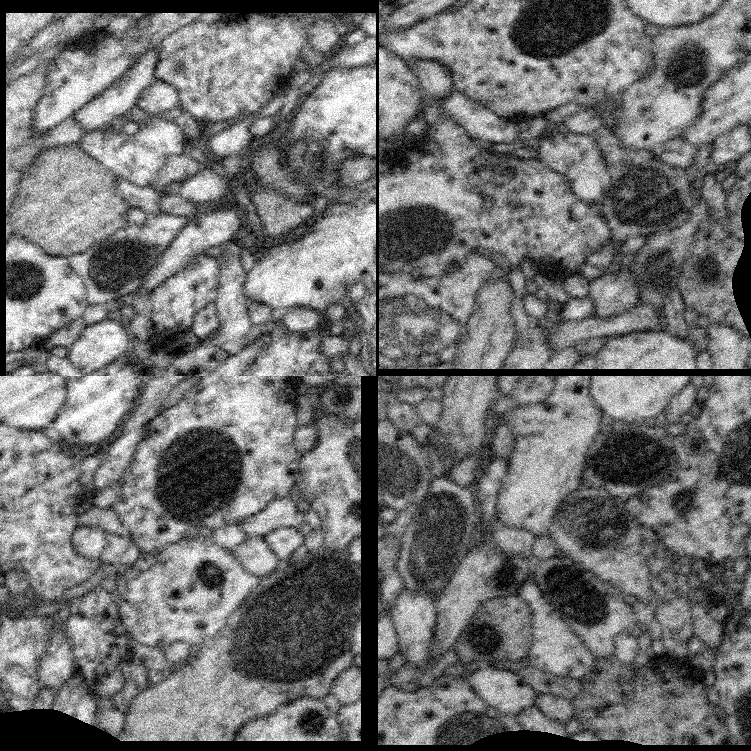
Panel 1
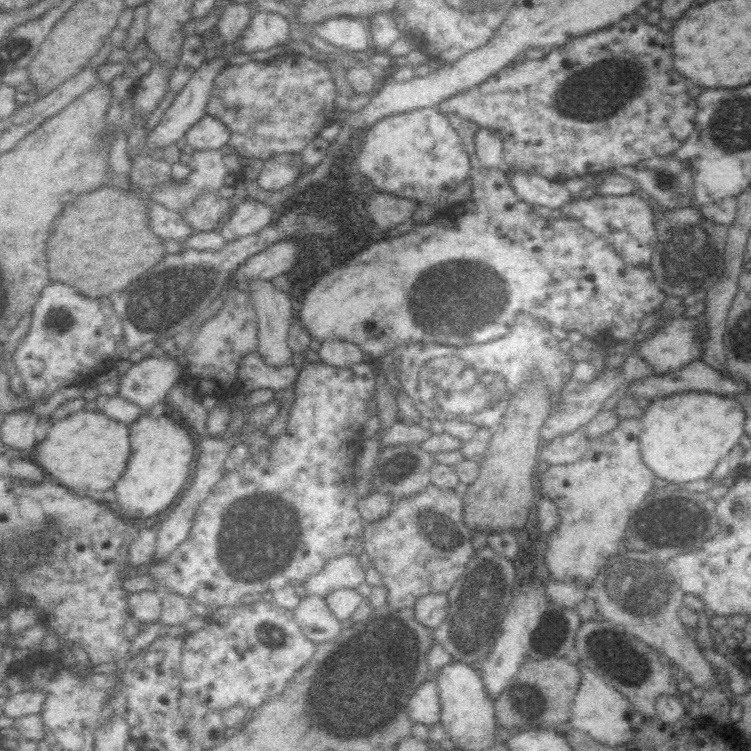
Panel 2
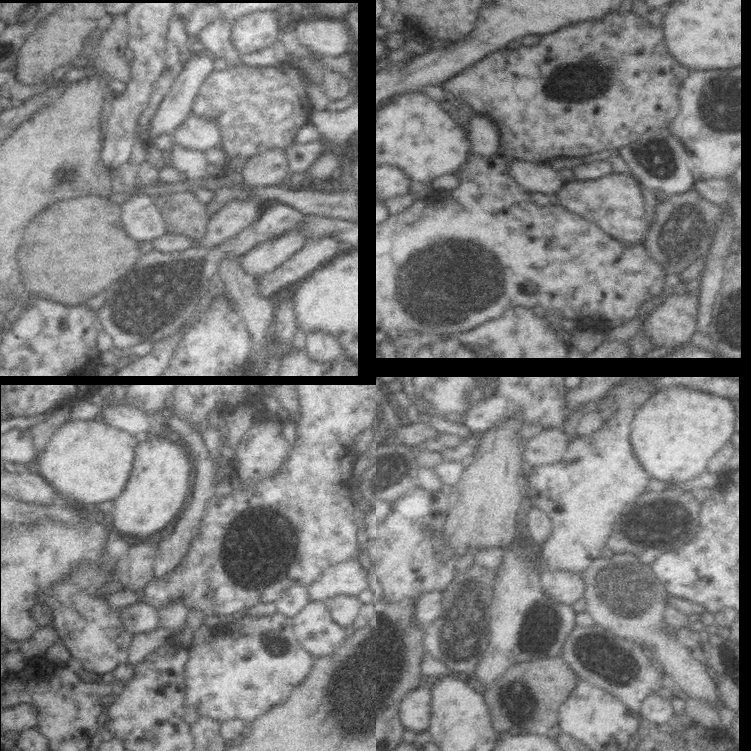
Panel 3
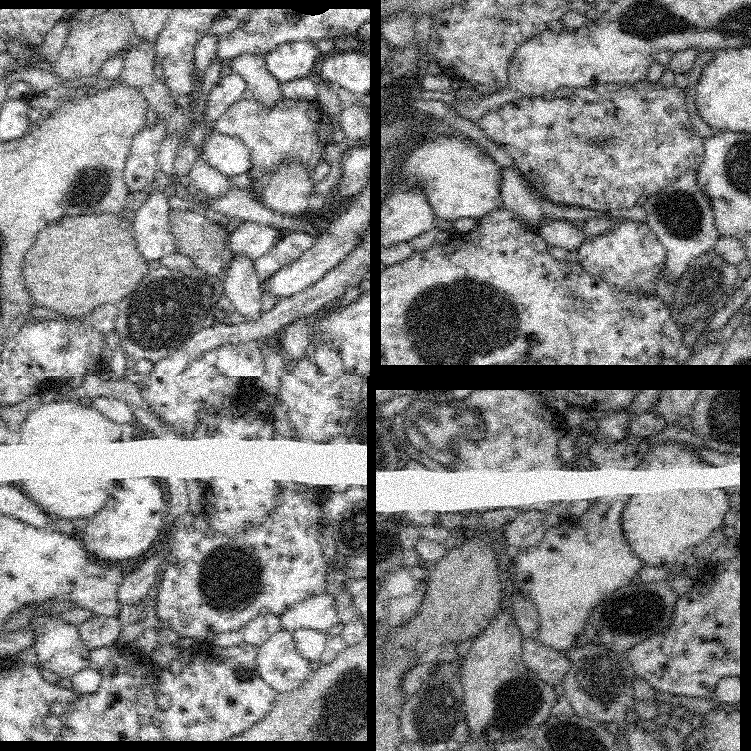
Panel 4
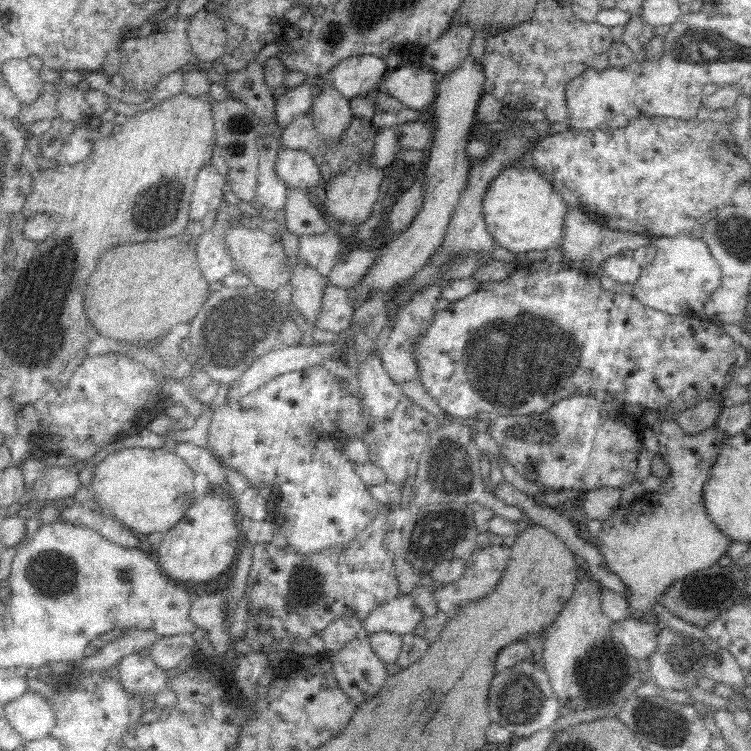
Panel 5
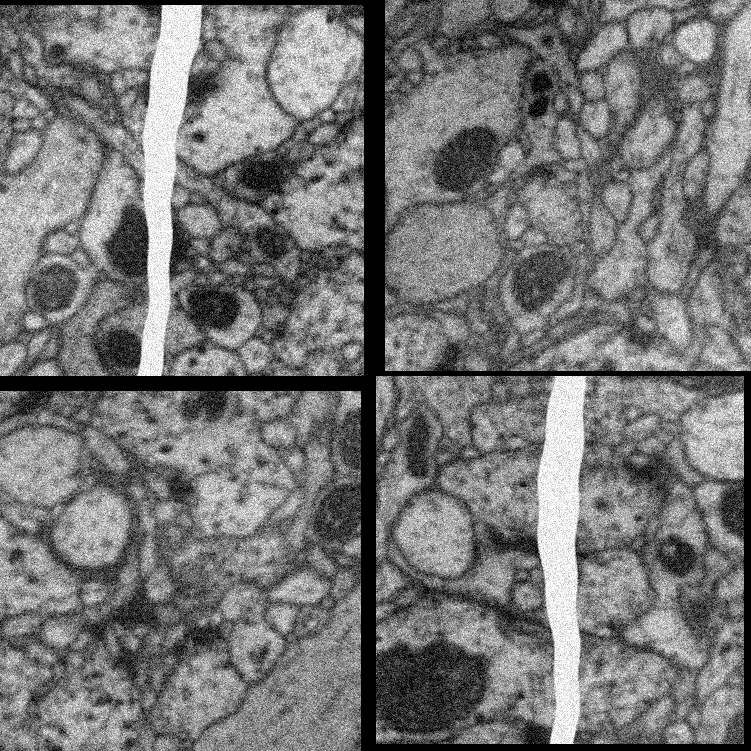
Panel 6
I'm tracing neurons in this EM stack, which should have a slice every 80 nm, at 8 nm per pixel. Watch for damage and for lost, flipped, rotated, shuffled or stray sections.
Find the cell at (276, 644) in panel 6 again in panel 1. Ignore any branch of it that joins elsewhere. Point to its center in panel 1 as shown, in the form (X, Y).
(253, 554)

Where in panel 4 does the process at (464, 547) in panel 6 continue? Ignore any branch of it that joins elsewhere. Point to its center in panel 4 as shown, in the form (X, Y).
(460, 181)

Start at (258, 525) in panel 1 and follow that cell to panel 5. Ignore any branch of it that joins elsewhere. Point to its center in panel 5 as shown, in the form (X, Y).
(400, 615)

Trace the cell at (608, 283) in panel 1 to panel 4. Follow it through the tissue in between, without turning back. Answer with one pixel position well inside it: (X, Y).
(674, 402)

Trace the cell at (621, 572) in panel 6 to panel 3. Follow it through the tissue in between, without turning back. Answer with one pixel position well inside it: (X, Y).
(614, 202)

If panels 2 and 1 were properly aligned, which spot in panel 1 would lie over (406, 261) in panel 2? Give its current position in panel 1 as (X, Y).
(364, 221)

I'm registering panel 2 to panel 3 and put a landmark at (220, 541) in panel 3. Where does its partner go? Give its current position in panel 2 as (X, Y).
(220, 532)

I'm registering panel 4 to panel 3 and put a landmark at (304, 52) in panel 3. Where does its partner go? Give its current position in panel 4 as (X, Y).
(332, 85)

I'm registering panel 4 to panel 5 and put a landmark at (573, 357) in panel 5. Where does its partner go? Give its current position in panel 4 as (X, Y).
(515, 326)

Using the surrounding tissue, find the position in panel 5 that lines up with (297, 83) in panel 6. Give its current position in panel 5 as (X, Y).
(740, 501)

